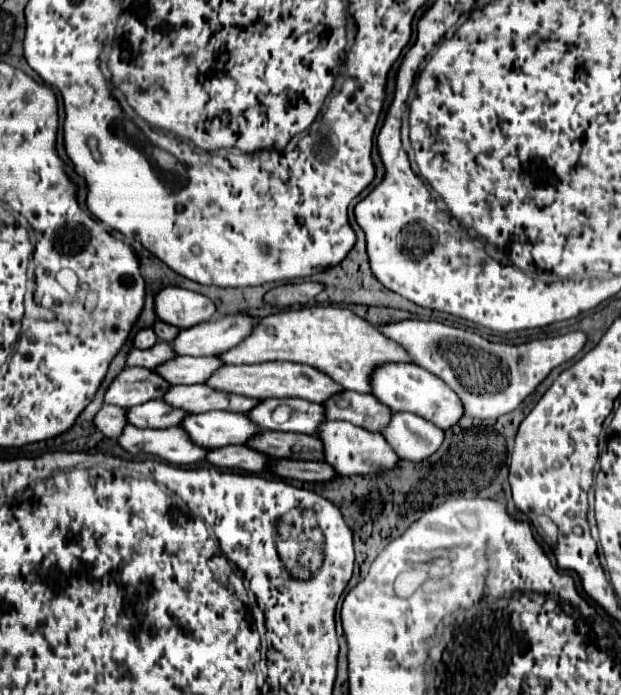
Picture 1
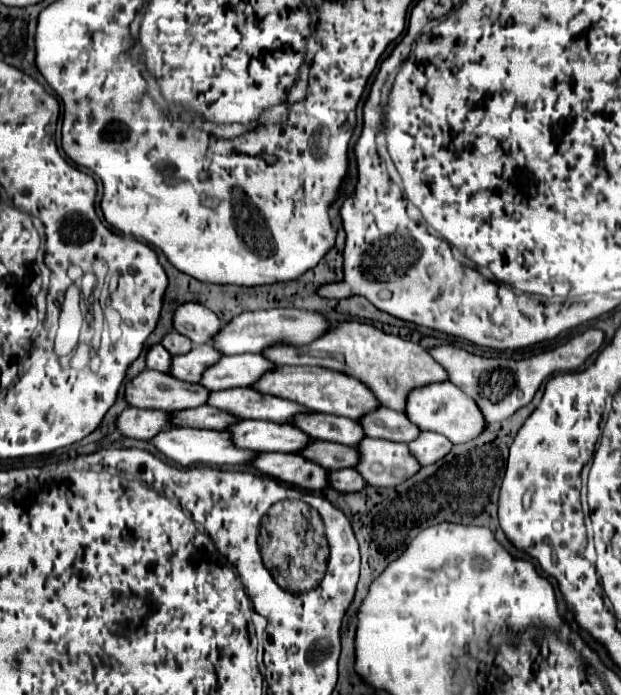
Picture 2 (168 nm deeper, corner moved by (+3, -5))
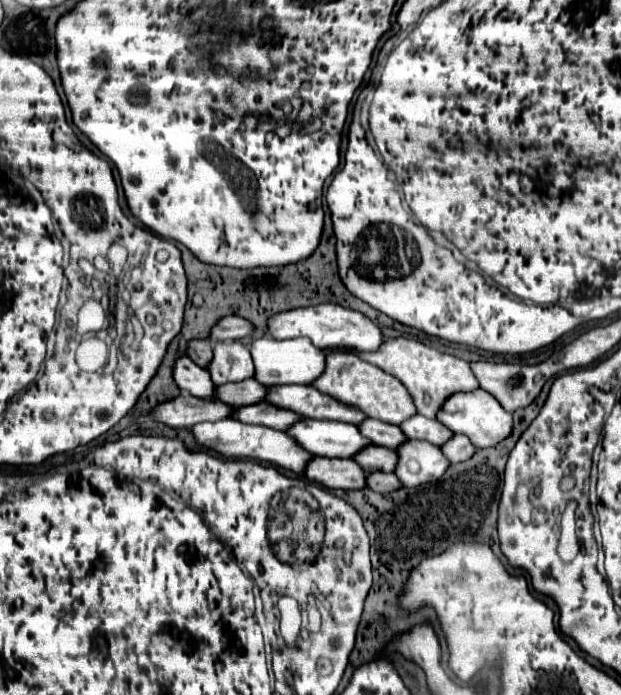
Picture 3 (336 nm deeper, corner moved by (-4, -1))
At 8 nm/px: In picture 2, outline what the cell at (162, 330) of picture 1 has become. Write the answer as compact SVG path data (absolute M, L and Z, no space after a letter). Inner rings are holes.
M170 332L168 336L164 336L162 346L164 346L172 356L188 354L188 350L192 350L192 342L188 342L188 338L184 338L182 334L176 334L176 332Z

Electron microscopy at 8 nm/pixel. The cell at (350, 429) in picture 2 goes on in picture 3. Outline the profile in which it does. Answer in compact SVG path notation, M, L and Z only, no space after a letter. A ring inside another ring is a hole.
M367 418L367 420L361 422L357 428L359 428L359 432L361 432L371 444L377 444L377 446L395 448L395 446L399 446L399 442L405 442L399 426L393 426L393 424L381 422L381 420L371 420L371 418Z

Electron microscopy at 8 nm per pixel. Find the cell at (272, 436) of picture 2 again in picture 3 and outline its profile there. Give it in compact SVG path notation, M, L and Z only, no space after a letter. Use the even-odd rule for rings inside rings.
M303 418L285 430L301 448L315 456L351 458L369 442L359 434L355 424L325 422Z

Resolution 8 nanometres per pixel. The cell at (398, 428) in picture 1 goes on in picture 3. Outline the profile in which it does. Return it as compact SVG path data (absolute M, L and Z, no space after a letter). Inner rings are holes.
M455 434L453 438L449 438L443 446L441 446L441 452L447 456L449 462L463 462L467 458L471 458L475 454L475 446L469 442L467 436L463 434Z

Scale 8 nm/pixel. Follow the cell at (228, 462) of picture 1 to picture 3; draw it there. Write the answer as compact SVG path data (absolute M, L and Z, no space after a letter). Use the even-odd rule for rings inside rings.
M315 456L307 462L303 476L309 482L323 484L325 488L361 490L365 488L365 472L353 460Z

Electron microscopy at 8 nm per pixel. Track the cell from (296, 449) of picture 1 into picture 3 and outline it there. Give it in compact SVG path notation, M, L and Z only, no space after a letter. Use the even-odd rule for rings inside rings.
M365 446L363 450L359 450L353 456L353 460L365 472L375 472L375 470L393 472L393 468L395 468L395 450L383 448L383 446Z

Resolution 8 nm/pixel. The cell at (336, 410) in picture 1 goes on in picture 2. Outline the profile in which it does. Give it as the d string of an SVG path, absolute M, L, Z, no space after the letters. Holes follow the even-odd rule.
M386 406L376 408L372 414L366 414L360 420L366 436L384 438L392 442L412 442L418 438L420 428L408 420L406 414L388 410Z

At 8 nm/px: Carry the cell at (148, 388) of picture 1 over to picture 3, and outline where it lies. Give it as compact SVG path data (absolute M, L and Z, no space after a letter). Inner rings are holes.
M253 378L241 382L229 382L223 386L215 386L215 400L221 400L229 406L245 406L251 402L263 402L263 390L267 386L255 382Z

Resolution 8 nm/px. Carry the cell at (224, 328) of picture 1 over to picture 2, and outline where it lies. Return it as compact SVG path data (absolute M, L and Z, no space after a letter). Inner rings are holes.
M274 308L274 310L258 310L258 312L244 312L236 316L230 324L222 326L222 330L214 336L214 346L224 352L226 356L244 354L244 352L264 352L272 346L306 346L314 342L316 336L322 336L332 322L324 318L320 312L306 312L296 308Z

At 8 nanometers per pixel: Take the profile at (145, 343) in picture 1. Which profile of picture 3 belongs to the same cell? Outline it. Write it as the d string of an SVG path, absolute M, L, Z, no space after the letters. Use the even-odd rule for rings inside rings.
M179 356L173 364L173 380L175 384L189 392L195 394L197 398L213 398L213 382L207 370L199 368L191 358Z

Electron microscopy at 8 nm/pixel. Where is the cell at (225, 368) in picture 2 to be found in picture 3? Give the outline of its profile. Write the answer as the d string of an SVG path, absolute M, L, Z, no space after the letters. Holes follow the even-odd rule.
M259 338L251 344L251 356L255 364L253 378L265 386L271 384L307 384L311 378L317 378L323 372L325 354L311 346L307 338L295 340L273 340L273 338Z

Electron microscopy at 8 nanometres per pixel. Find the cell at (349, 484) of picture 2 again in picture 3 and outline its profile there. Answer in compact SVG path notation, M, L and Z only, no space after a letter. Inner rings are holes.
M371 472L367 474L367 488L373 492L391 492L397 490L397 486L401 486L401 482L395 478L395 474L385 474L385 472Z

